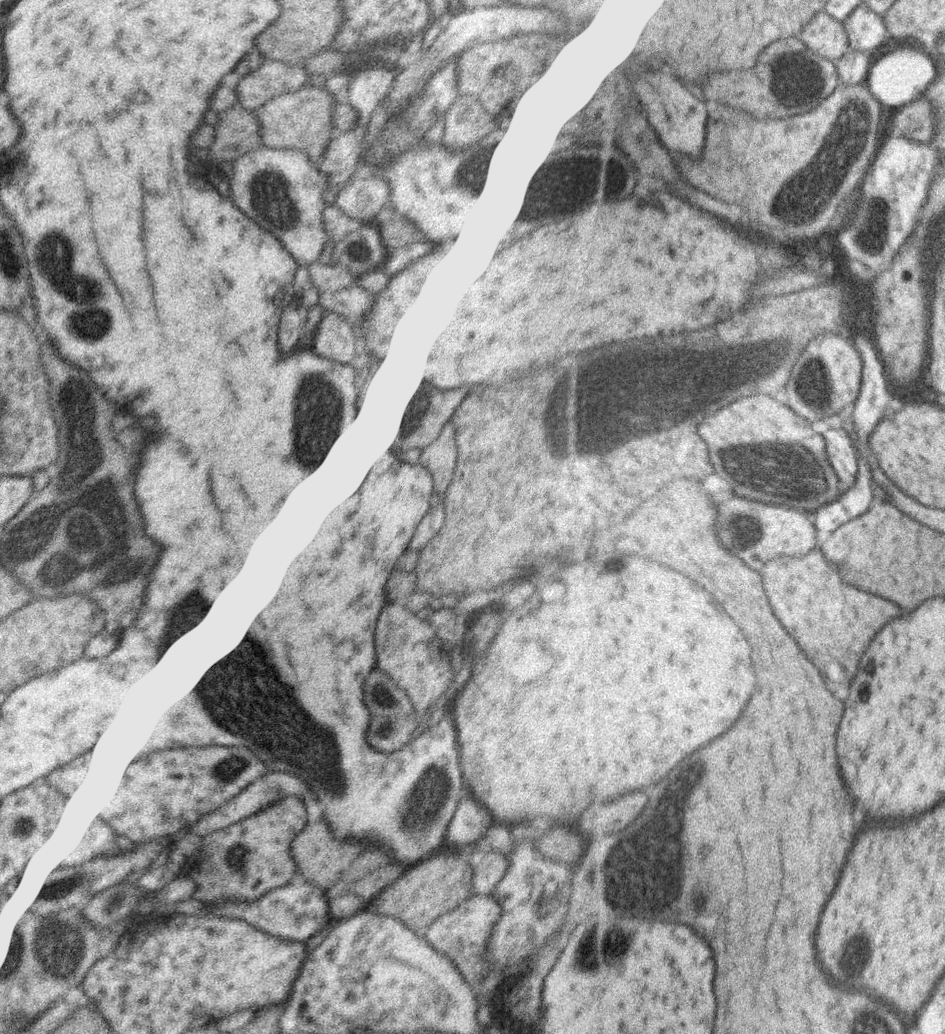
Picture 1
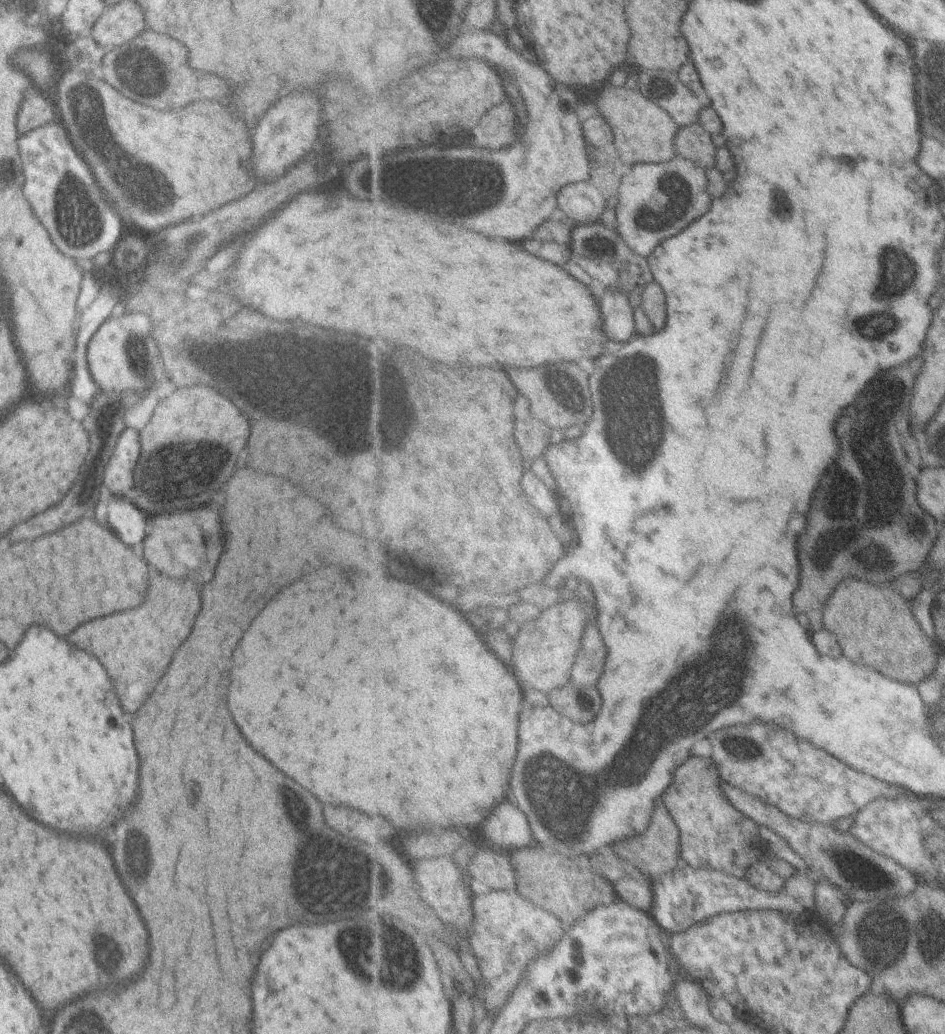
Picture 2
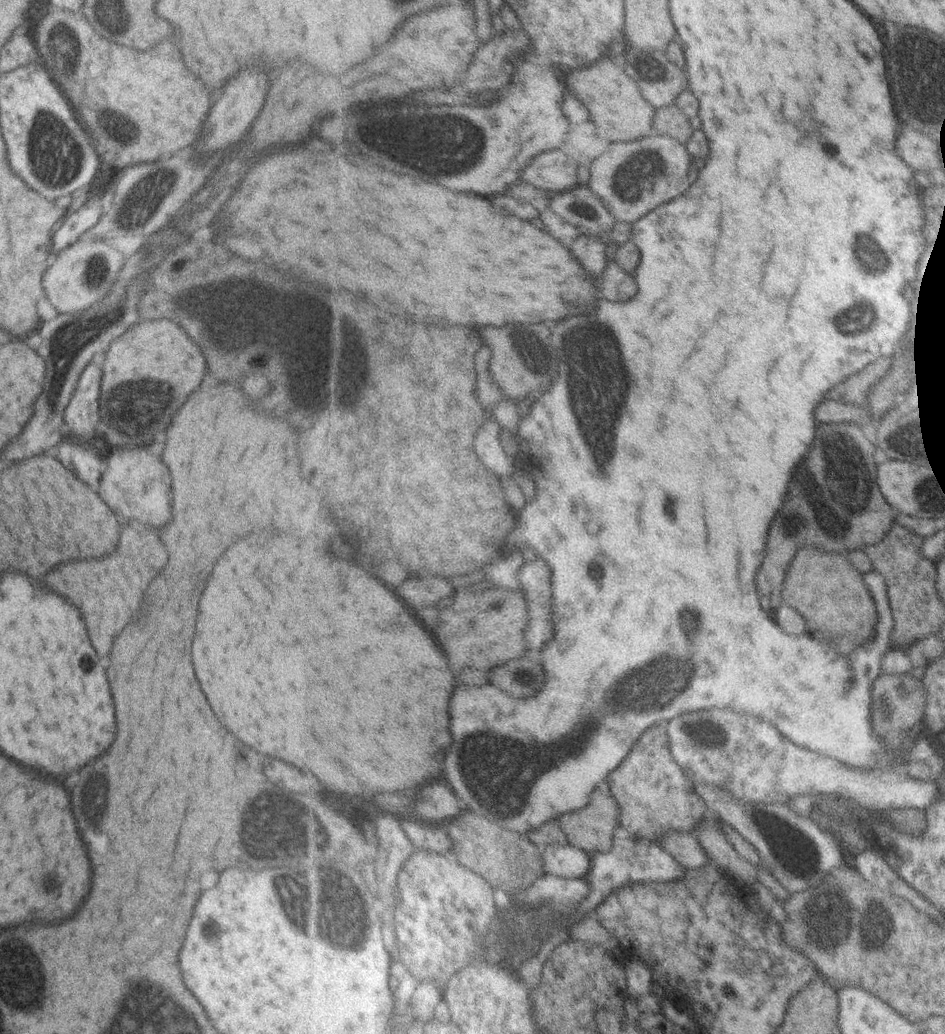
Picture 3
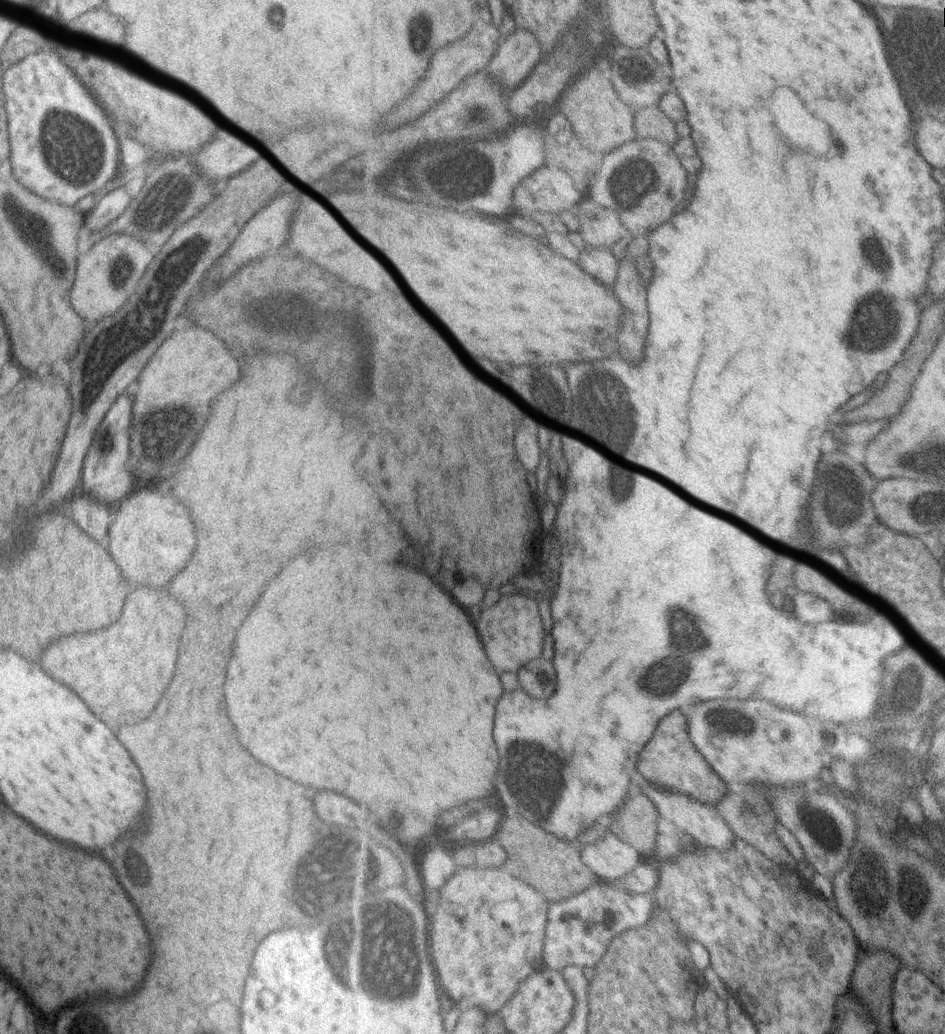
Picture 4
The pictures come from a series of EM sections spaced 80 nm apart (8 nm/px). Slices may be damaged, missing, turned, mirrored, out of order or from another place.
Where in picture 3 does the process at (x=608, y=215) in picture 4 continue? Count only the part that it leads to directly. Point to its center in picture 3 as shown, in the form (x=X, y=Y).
(x=580, y=206)

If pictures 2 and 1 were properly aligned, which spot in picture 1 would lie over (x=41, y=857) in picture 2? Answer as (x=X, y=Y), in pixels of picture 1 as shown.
(x=916, y=864)

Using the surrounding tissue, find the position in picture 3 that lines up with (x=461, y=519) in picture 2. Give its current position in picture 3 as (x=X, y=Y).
(x=405, y=486)

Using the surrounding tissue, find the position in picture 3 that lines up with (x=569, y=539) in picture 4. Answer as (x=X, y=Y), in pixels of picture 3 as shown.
(x=558, y=531)

